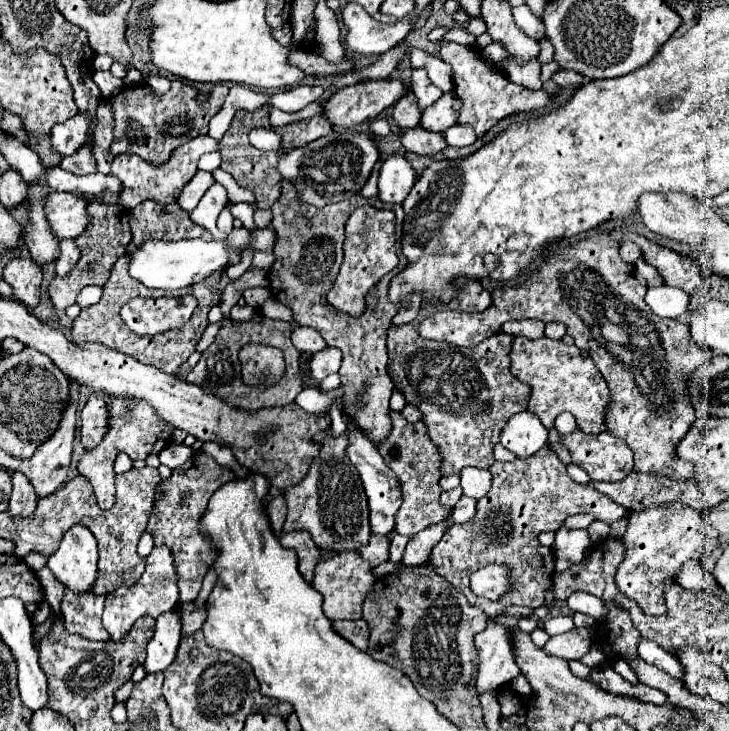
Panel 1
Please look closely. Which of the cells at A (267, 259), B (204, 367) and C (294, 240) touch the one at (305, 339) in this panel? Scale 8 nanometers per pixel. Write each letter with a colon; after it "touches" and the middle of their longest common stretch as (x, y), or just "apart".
A: apart
B: touches (292, 342)
C: touches (318, 332)

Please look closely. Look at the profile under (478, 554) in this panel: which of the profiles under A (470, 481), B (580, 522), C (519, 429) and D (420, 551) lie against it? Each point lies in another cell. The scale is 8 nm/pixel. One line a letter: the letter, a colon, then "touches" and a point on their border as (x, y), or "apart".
A: touches (490, 485)
B: touches (579, 513)
C: touches (532, 455)
D: touches (438, 541)

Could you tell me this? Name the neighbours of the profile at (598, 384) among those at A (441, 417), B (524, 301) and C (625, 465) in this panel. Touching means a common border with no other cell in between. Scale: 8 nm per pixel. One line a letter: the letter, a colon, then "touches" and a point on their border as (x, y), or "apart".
A: touches (517, 377)
B: touches (608, 388)
C: touches (591, 433)

